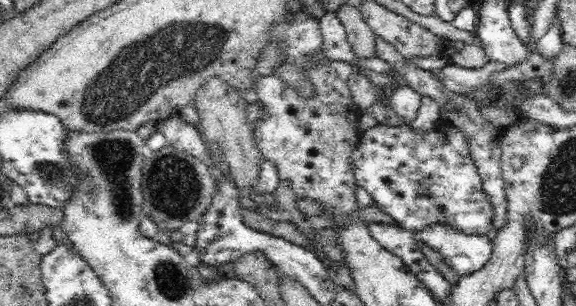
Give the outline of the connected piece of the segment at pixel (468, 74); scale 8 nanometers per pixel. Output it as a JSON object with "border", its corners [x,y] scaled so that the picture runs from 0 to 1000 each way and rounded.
{"border":[[[849,196],[847,209],[842,209],[837,222],[806,222],[780,206],[766,225],[753,229],[753,239],[760,245],[760,258],[764,258],[771,288],[786,304],[807,310],[816,294],[845,281],[845,248],[852,252],[858,235],[875,222],[878,222],[877,209]]]}

